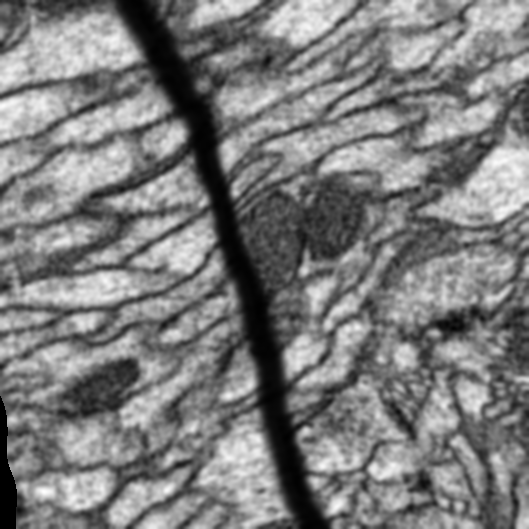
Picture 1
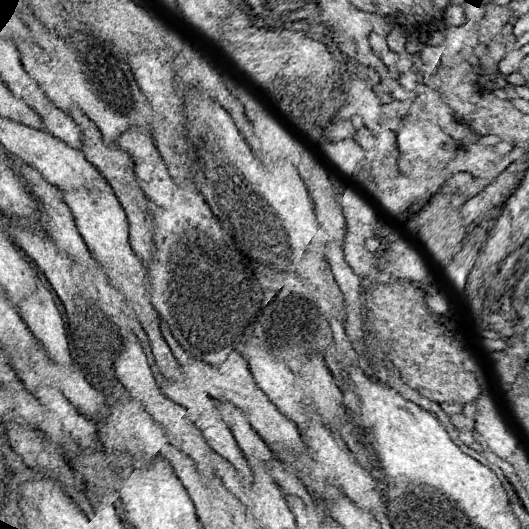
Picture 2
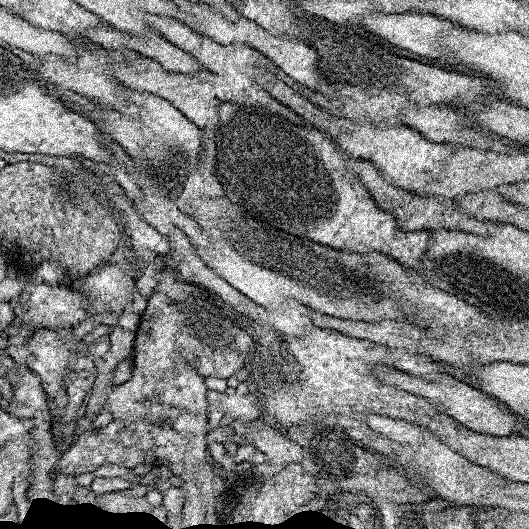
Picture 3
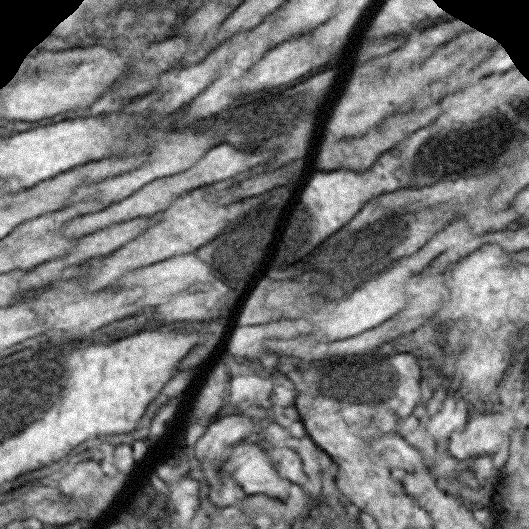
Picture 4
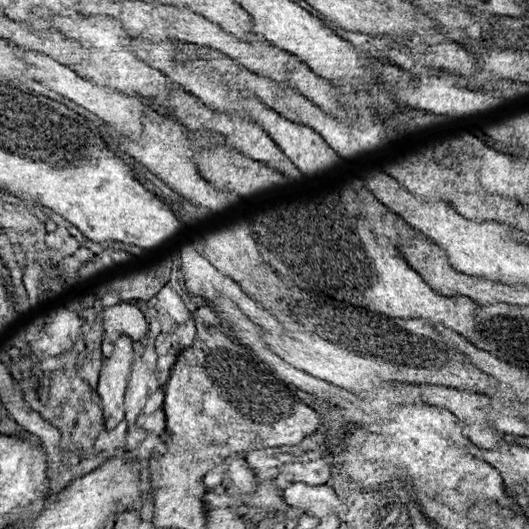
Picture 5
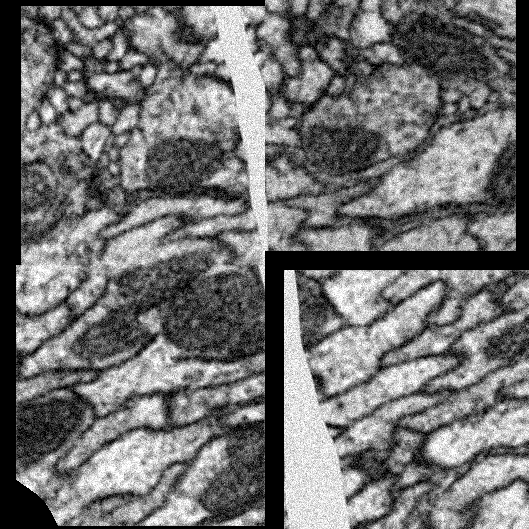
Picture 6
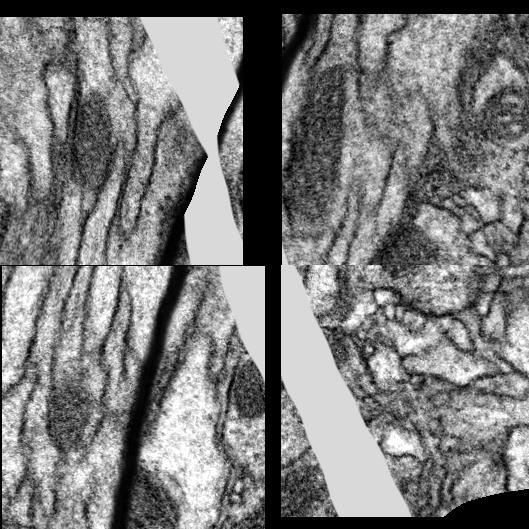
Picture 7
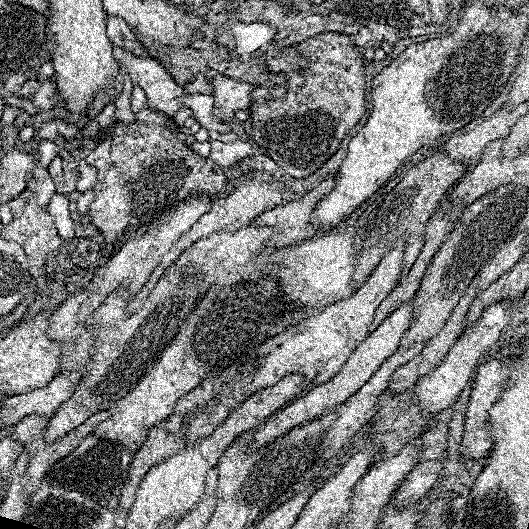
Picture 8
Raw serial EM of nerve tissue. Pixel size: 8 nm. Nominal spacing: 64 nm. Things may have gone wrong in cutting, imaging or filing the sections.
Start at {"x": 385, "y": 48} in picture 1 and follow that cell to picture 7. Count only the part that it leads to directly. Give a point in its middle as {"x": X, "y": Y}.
{"x": 80, "y": 379}

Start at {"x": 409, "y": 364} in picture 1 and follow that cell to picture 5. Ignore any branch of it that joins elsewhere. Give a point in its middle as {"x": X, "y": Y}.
{"x": 168, "y": 300}

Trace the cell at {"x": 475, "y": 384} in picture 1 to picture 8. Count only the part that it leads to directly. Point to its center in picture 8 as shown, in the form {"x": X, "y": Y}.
{"x": 161, "y": 92}

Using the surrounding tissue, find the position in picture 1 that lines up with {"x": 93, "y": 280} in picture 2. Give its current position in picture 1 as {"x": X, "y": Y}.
{"x": 189, "y": 206}

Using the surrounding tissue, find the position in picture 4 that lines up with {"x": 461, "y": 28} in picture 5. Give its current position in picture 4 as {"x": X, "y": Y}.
{"x": 160, "y": 25}

